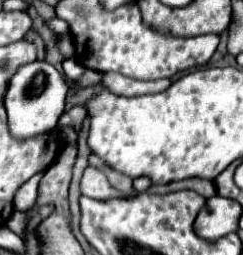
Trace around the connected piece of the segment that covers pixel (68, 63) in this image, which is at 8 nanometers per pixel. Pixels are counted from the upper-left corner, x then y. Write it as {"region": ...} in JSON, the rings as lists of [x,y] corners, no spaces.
{"region":[[[66,58],[66,60],[62,62],[62,68],[64,68],[64,74],[66,74],[70,80],[74,80],[74,82],[78,82],[78,80],[82,78],[82,74],[86,72],[86,68],[84,68],[76,58]]]}

